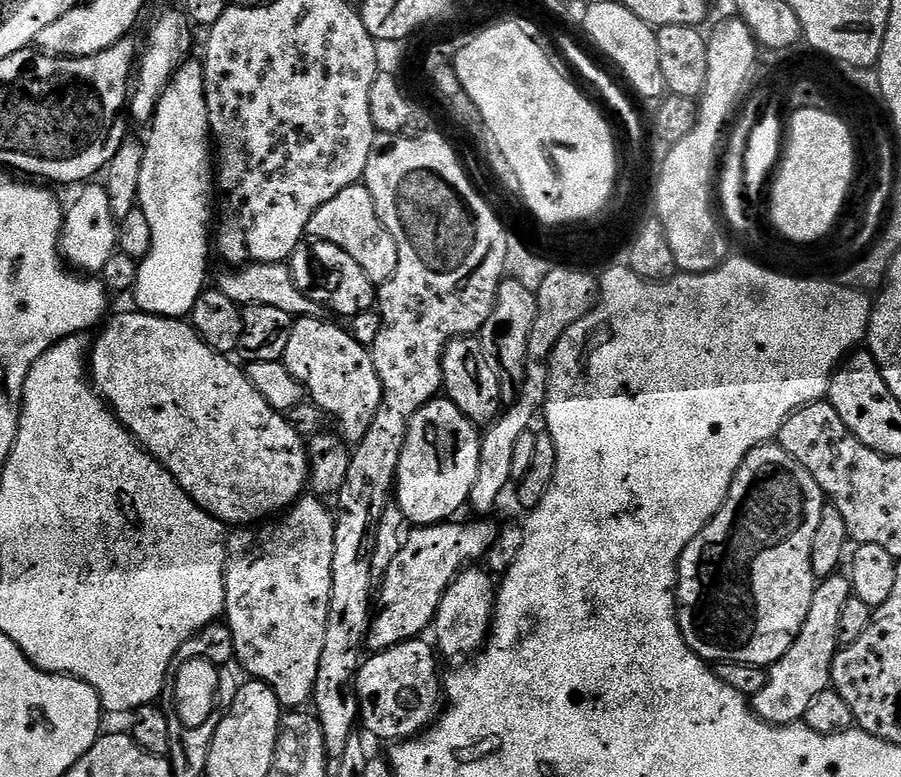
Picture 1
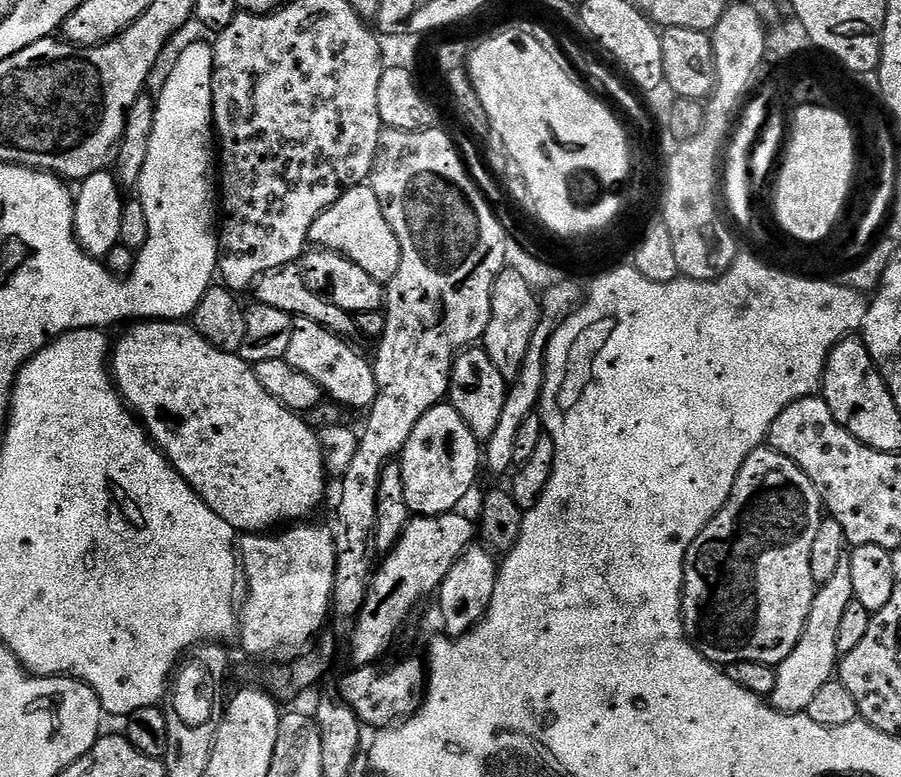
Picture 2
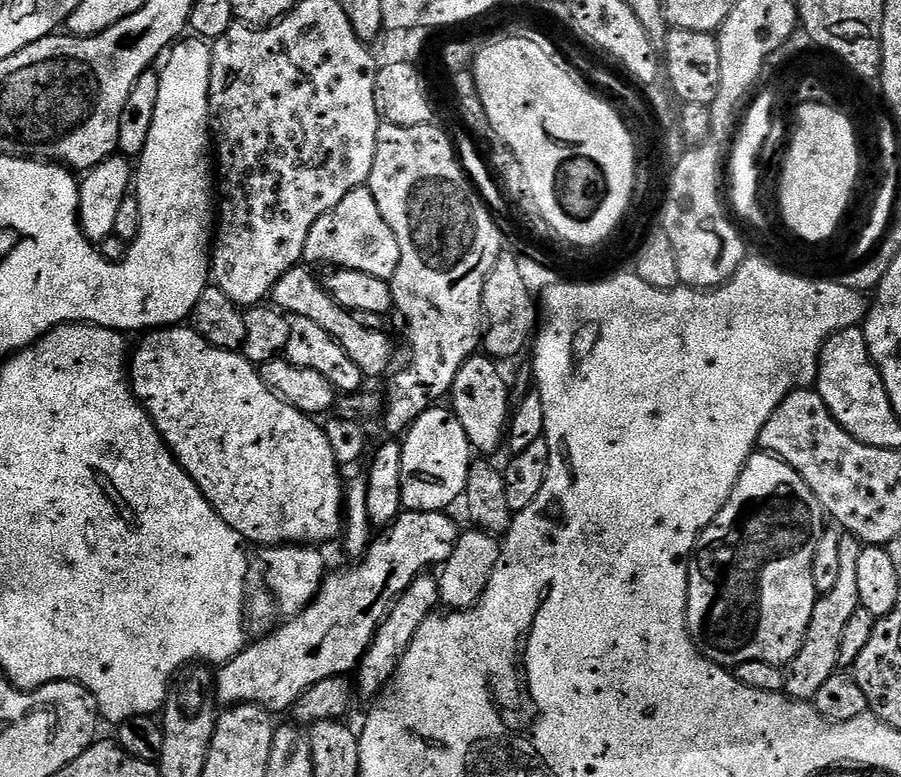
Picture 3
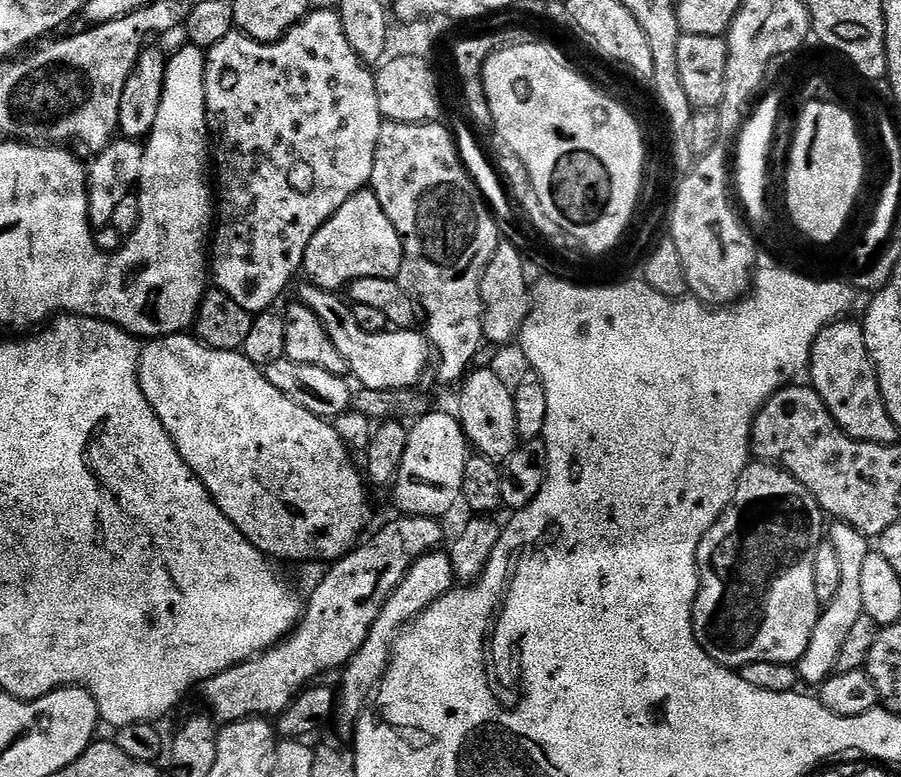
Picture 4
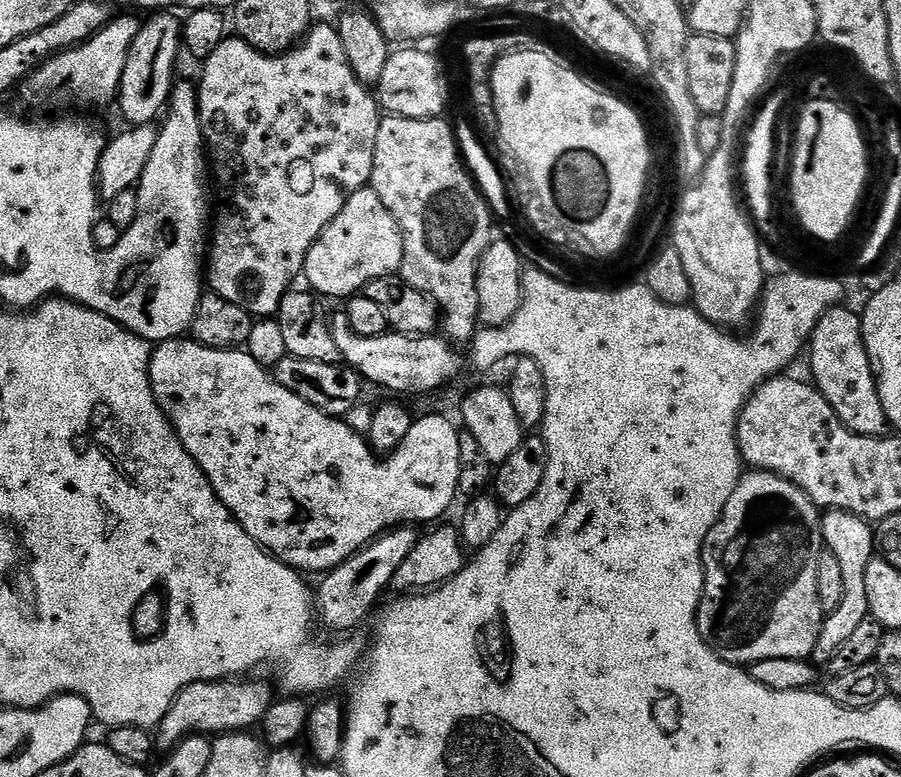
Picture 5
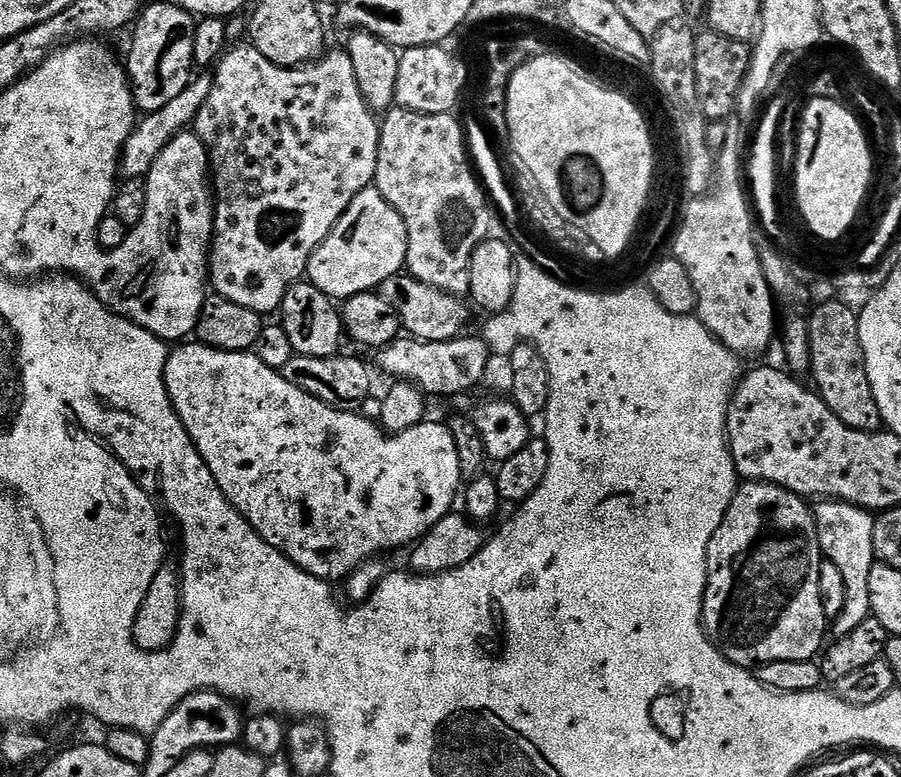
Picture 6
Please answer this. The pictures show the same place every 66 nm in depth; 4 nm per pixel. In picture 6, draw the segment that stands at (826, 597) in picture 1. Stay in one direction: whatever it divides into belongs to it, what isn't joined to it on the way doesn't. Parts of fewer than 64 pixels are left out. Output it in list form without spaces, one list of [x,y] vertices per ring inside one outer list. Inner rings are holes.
[[[821,499],[817,504],[820,505],[815,505],[814,515],[823,559],[834,562],[846,581],[846,606],[842,606],[842,614],[838,614],[838,618],[831,621],[830,632],[833,637],[846,636],[850,634],[850,630],[856,629],[861,622],[866,622],[872,616],[870,570],[877,563],[874,550],[876,521],[868,509],[841,500]]]

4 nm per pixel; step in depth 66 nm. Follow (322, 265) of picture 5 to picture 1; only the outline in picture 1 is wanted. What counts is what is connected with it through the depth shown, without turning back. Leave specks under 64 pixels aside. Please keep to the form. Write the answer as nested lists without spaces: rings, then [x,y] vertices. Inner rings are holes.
[[[363,183],[352,184],[342,194],[334,194],[326,206],[322,206],[310,218],[307,235],[313,241],[325,240],[350,254],[362,270],[371,278],[372,283],[379,286],[398,270],[398,246],[394,246],[394,238],[390,238],[390,230],[382,226],[378,218],[378,210],[374,210],[374,198],[370,198],[370,190]]]

